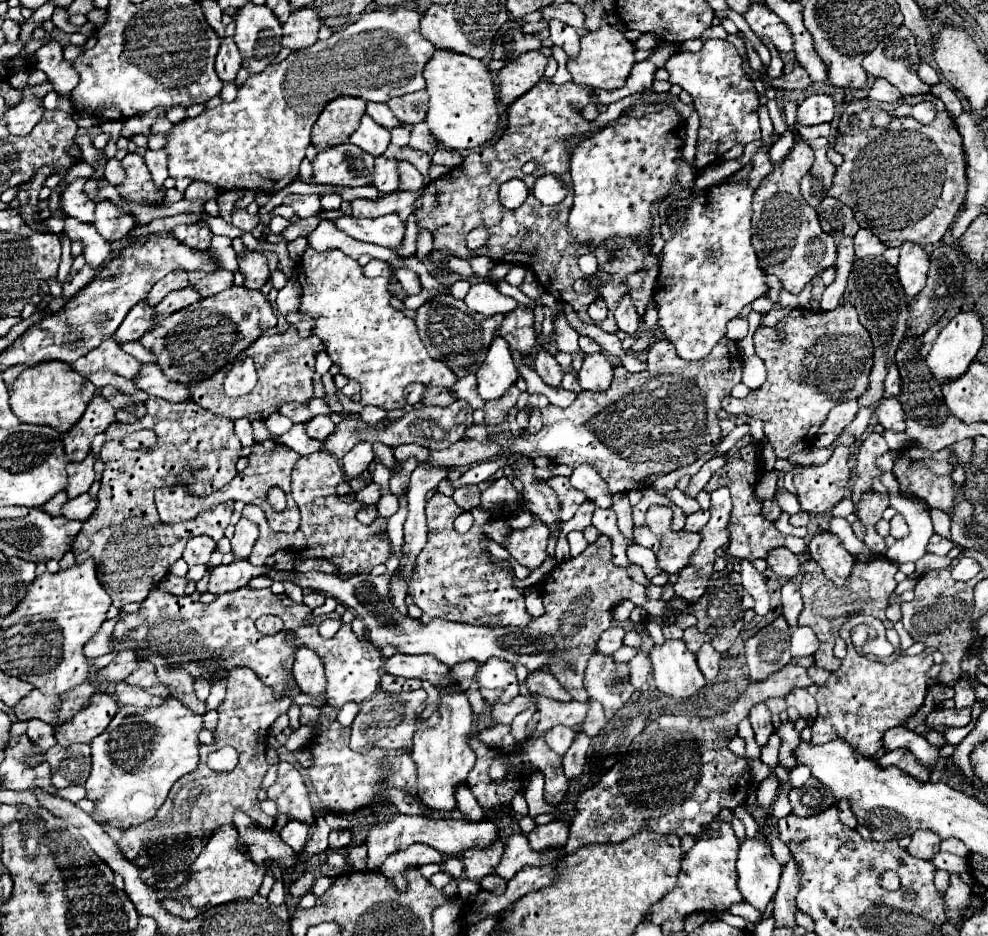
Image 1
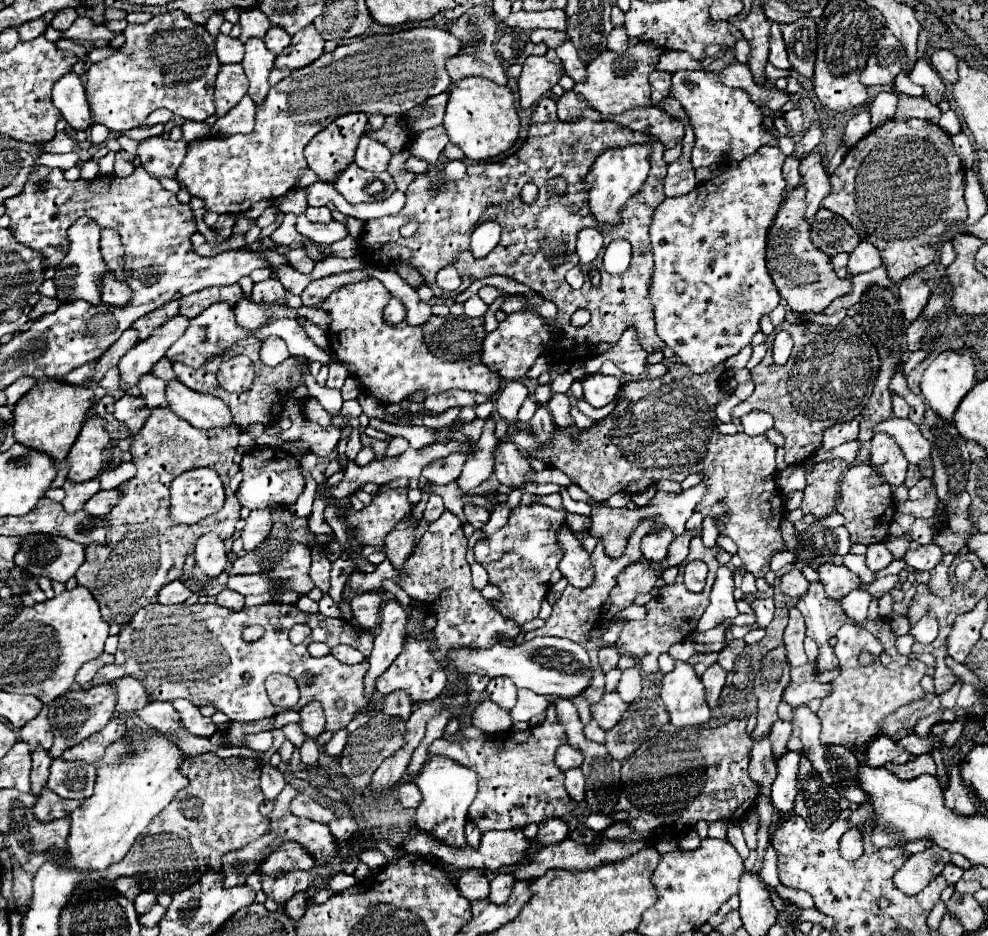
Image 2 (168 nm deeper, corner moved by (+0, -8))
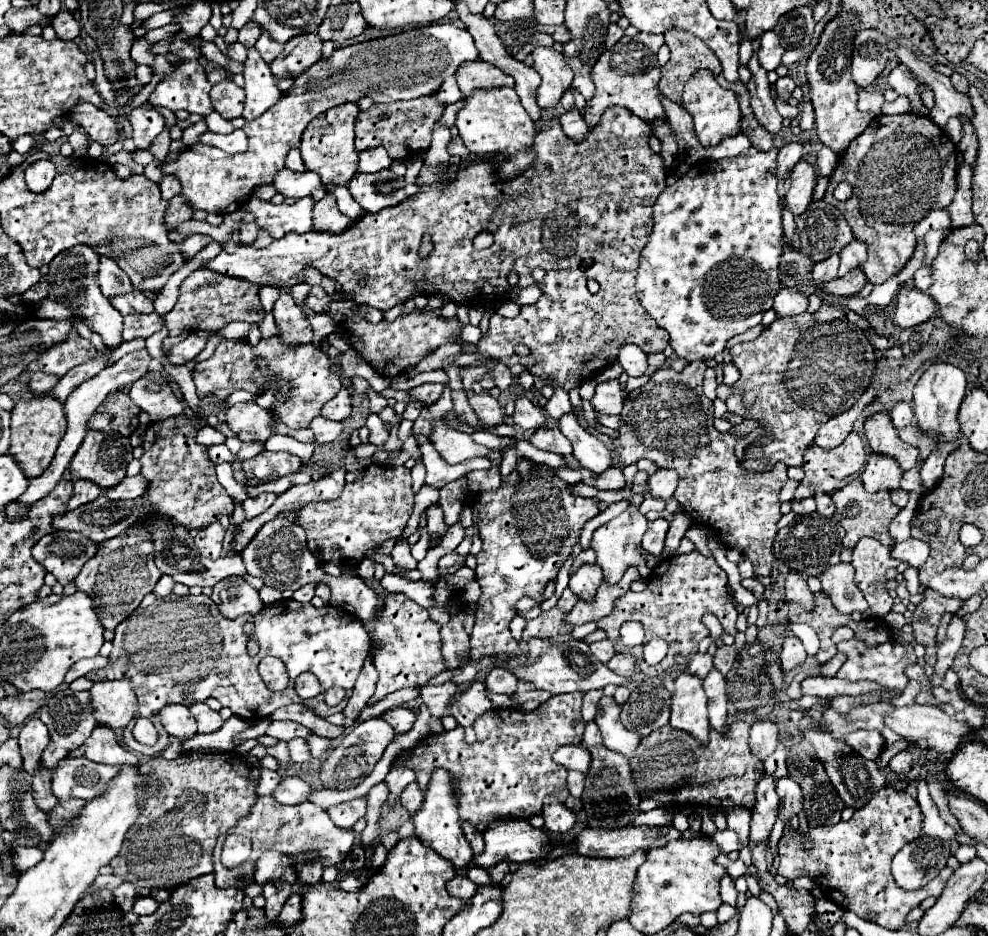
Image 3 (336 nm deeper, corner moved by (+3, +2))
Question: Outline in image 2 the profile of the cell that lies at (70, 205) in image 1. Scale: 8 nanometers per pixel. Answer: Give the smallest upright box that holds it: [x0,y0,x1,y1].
[54,217,104,305]

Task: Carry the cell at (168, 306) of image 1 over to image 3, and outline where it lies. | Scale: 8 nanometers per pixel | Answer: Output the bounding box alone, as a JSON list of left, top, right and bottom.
[19,349,151,505]

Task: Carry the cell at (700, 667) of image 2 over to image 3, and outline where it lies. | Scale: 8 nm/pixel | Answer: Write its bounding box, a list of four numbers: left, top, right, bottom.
[687,653,713,679]

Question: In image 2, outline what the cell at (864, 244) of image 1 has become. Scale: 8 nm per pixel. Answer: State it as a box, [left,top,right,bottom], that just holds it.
[848,241,880,275]

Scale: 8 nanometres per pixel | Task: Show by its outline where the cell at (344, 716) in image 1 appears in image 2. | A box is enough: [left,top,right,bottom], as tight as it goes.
[324,729,348,757]

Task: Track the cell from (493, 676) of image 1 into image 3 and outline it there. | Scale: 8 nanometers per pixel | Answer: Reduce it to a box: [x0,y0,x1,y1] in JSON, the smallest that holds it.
[485,669,517,695]

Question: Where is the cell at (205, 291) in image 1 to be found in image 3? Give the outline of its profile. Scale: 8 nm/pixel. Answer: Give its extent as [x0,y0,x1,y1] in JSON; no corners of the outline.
[165,269,263,335]

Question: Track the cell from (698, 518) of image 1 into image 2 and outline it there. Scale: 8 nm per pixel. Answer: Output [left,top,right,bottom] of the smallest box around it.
[666,531,692,567]

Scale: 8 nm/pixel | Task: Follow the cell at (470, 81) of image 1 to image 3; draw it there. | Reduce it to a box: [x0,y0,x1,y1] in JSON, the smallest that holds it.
[455,89,535,177]

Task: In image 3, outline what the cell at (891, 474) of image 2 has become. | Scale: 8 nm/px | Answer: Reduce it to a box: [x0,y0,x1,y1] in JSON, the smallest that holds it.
[861,453,903,493]

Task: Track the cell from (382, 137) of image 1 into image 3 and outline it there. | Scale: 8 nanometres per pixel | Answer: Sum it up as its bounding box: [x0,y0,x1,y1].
[359,147,393,173]

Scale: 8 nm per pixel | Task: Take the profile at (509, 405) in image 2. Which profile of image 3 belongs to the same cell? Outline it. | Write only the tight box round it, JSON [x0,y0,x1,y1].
[511,389,545,431]

